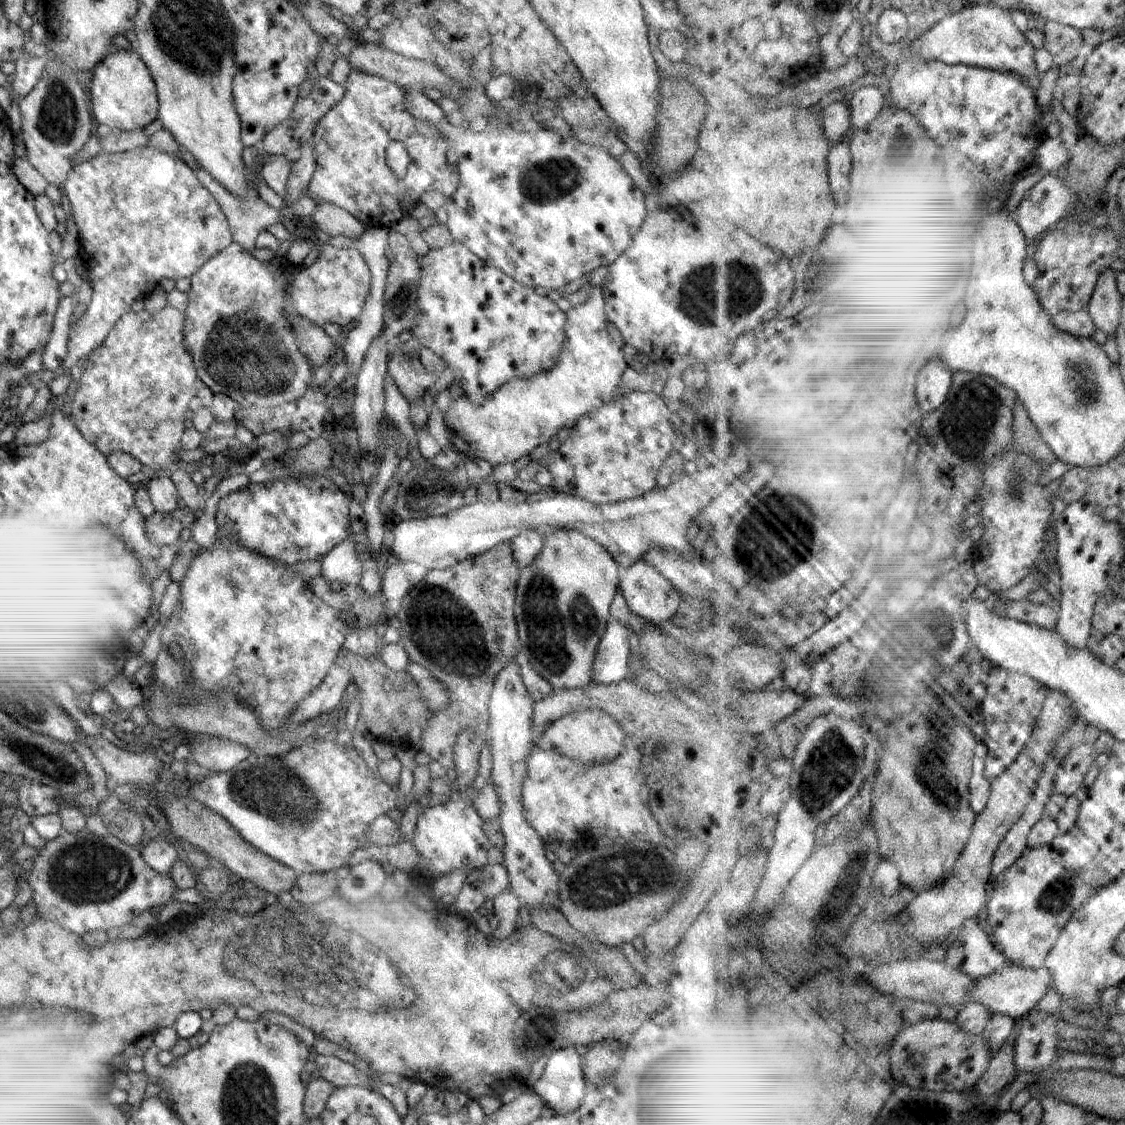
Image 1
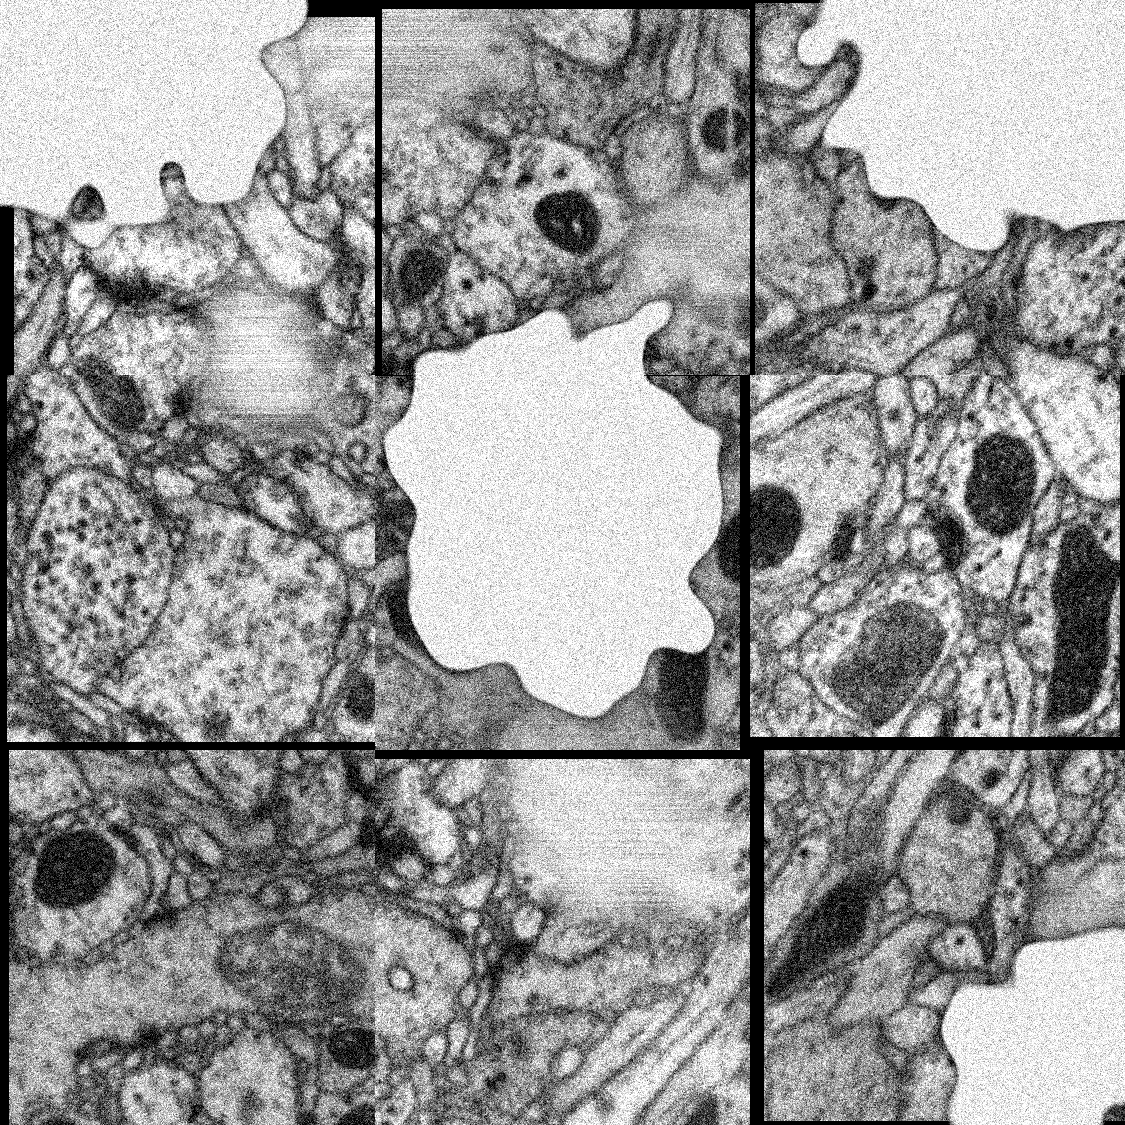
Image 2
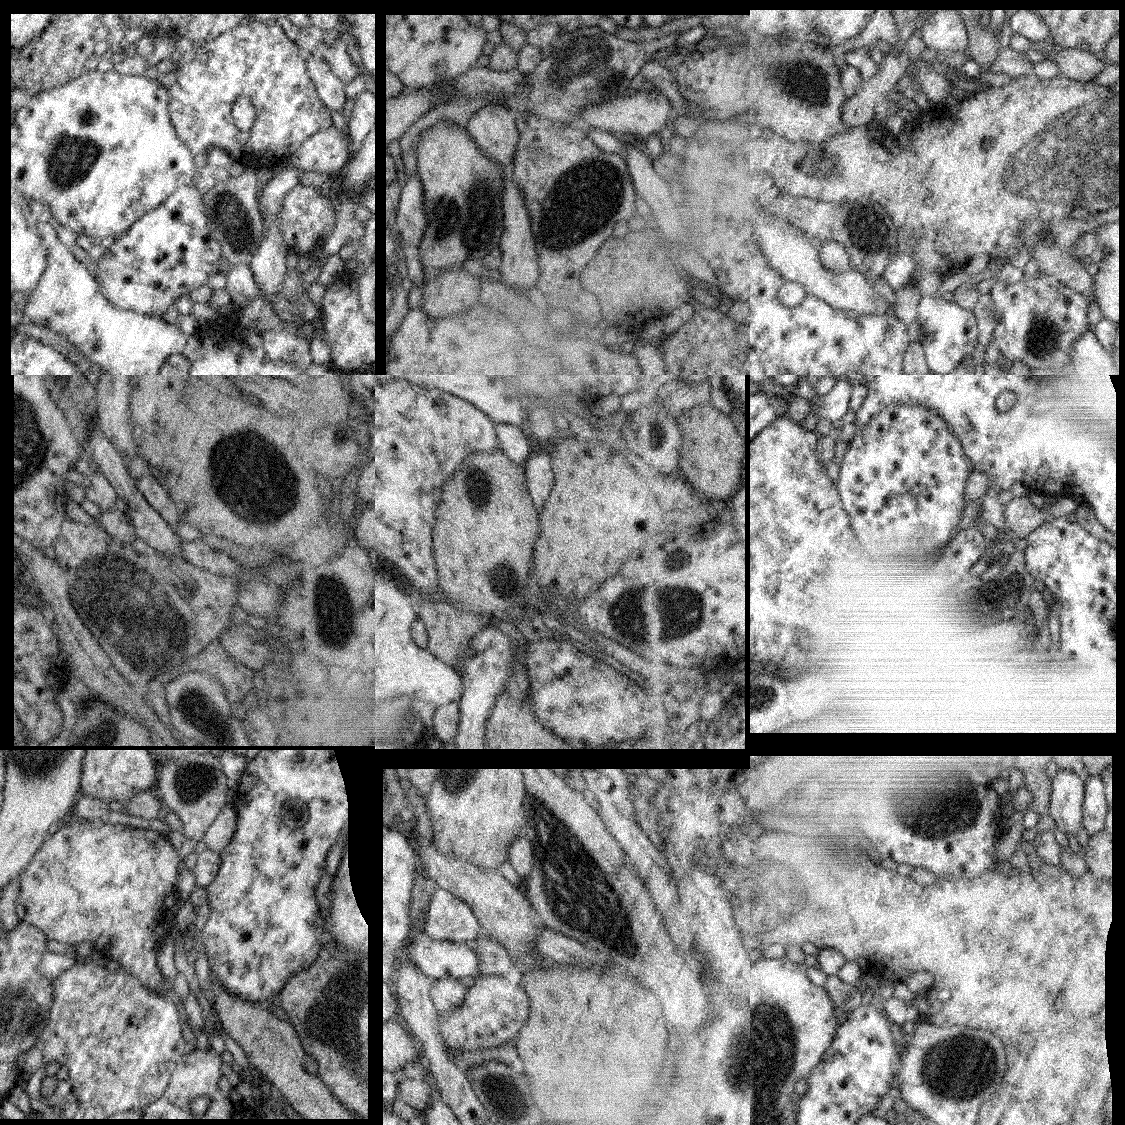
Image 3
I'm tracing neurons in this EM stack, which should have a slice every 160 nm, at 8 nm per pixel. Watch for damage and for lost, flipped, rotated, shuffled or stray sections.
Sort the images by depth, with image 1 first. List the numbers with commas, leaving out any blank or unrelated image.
1, 3, 2

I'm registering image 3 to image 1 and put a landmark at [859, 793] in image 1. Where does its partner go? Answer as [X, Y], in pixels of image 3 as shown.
[175, 734]

